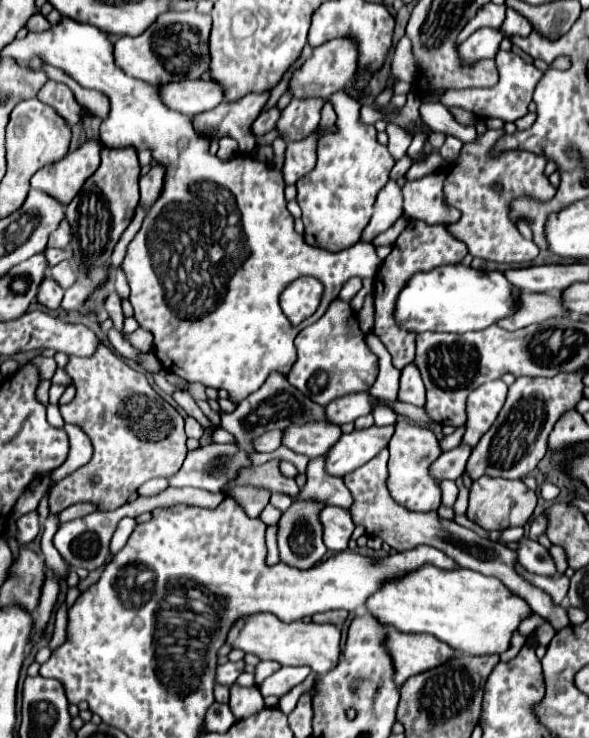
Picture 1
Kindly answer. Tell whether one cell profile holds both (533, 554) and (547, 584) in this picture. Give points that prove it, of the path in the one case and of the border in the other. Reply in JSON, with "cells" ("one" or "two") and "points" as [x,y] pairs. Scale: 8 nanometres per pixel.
{"cells":"two","points":[[519,565],[522,565],[528,572],[531,572],[535,575],[540,575],[541,577],[555,578],[560,577],[561,575]]}

